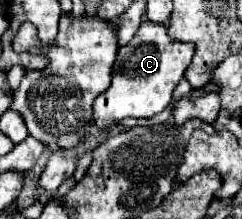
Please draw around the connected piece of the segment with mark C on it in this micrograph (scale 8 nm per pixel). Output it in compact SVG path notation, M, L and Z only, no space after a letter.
M143 22L127 46L119 48L117 58L123 58L113 68L111 86L99 94L93 102L93 116L99 130L107 130L111 124L123 118L151 118L171 102L173 90L183 78L195 46L191 42L179 42L167 34L167 26L155 26L155 22Z

